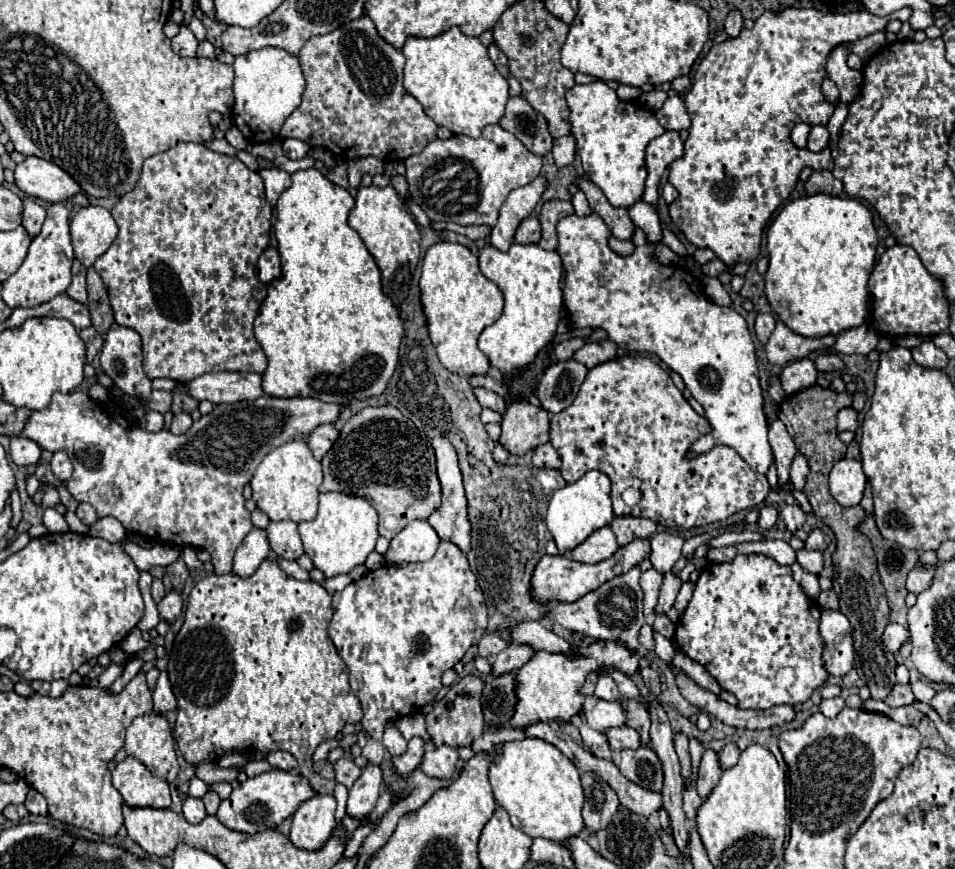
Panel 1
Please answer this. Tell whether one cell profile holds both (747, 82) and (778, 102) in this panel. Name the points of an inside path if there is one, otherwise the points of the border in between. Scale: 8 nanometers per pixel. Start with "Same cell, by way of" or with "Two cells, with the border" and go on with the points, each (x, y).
Same cell, by way of (760, 92)

